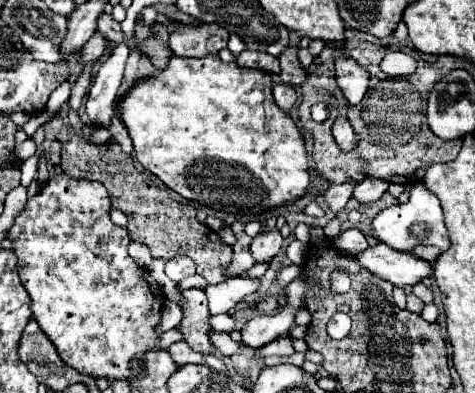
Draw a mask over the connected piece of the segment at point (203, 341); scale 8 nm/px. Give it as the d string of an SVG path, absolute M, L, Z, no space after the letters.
M191 288L191 290L183 290L183 298L187 300L187 304L183 306L183 320L177 326L177 330L183 334L185 342L201 352L201 354L213 354L215 346L209 342L209 310L207 310L207 298L203 294L203 290Z

